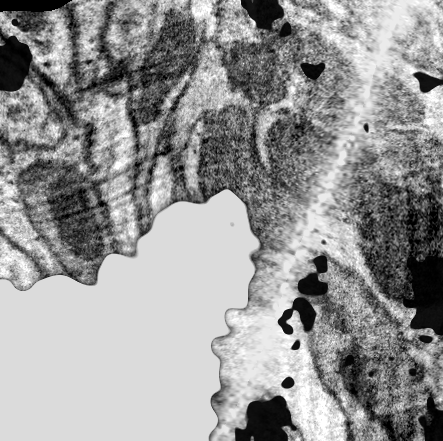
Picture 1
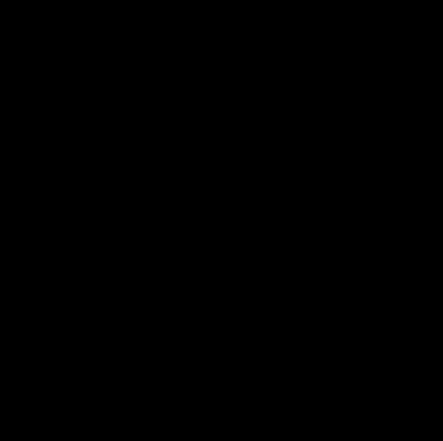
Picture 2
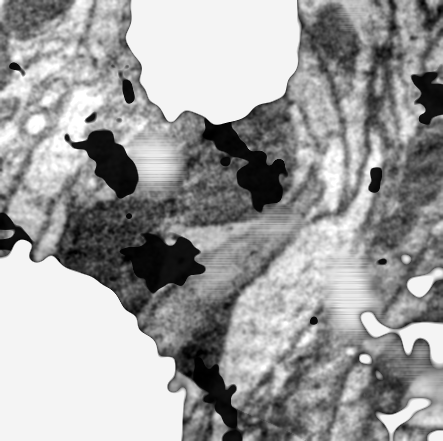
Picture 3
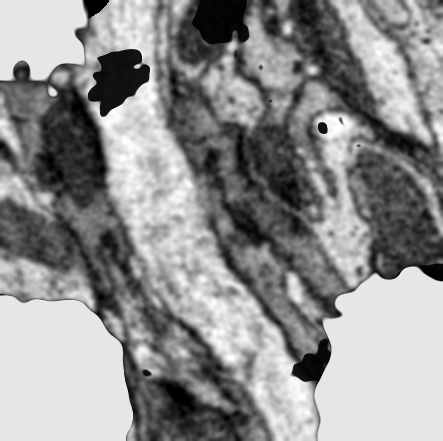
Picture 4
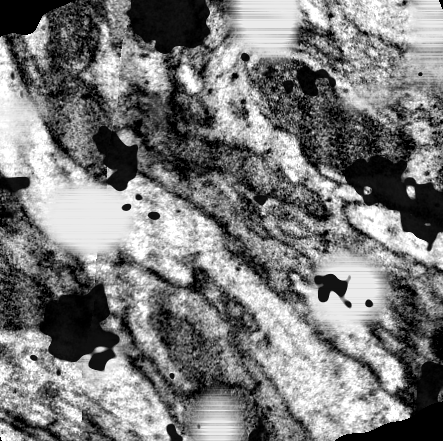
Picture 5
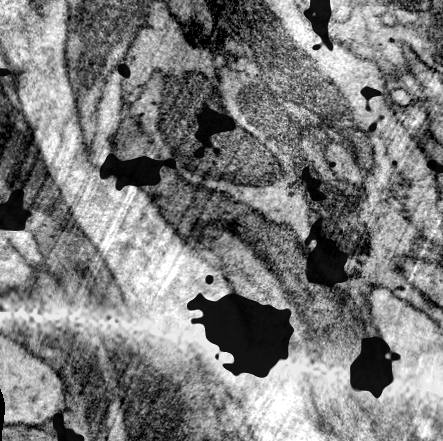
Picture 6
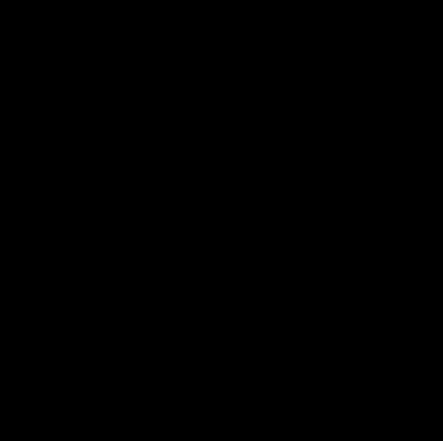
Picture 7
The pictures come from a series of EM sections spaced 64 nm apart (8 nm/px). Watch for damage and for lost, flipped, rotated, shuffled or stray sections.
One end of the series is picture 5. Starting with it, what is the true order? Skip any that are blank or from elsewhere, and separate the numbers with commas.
5, 4, 6, 1, 3

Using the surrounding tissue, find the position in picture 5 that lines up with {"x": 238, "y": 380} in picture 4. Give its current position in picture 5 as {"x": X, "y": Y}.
{"x": 234, "y": 333}

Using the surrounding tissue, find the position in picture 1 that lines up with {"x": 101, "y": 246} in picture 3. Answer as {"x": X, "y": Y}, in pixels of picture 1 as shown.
{"x": 422, "y": 239}

